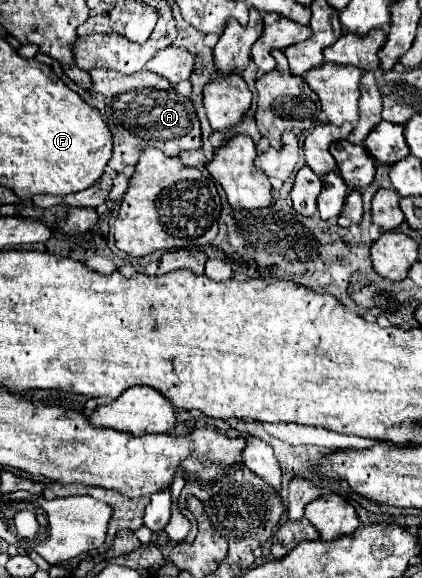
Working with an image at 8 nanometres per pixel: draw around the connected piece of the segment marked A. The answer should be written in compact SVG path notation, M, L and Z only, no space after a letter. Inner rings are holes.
M93 68L91 80L93 88L89 94L85 92L83 100L103 114L113 134L113 156L109 160L109 166L115 172L125 174L127 178L133 174L141 150L149 146L149 140L145 136L153 136L153 146L167 156L179 156L183 150L201 148L203 142L195 106L189 98L175 92L169 80L147 70L125 76L111 68Z

